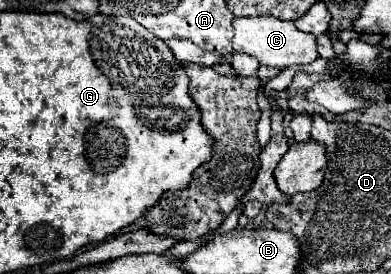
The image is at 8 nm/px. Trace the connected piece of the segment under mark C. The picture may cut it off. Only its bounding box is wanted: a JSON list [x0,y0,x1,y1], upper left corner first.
[232,16,318,68]

